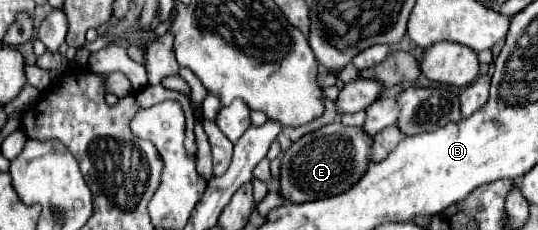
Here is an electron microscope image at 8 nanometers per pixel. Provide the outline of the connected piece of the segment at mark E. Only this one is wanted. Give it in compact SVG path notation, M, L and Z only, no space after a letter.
M339 119L295 141L281 157L281 193L291 203L325 199L355 185L371 163L371 135L361 127L347 127Z

